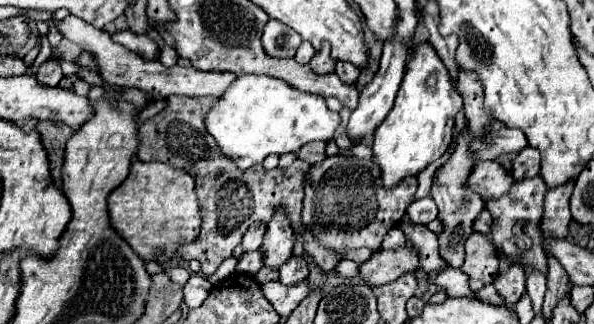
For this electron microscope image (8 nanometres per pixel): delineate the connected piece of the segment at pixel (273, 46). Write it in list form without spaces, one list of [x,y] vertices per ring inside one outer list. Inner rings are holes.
[[[273,18],[265,24],[261,44],[267,54],[277,58],[293,58],[301,42],[301,36],[291,26]]]

